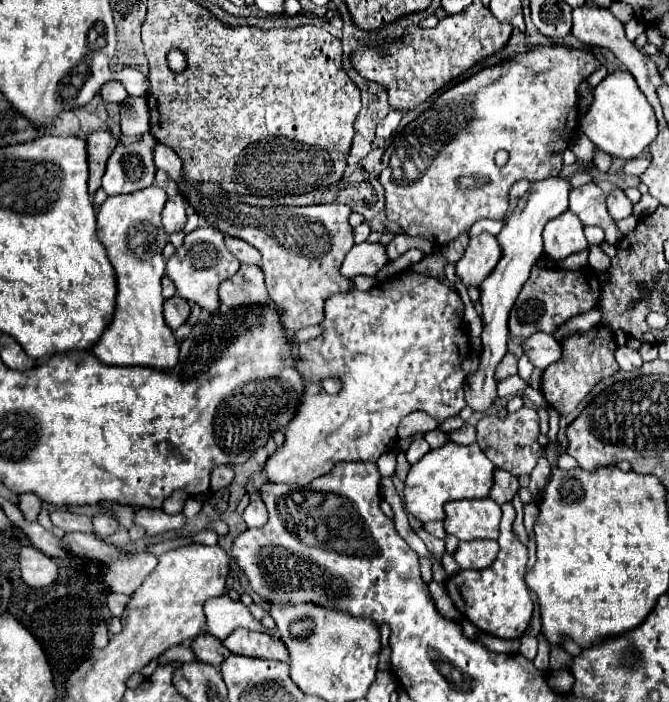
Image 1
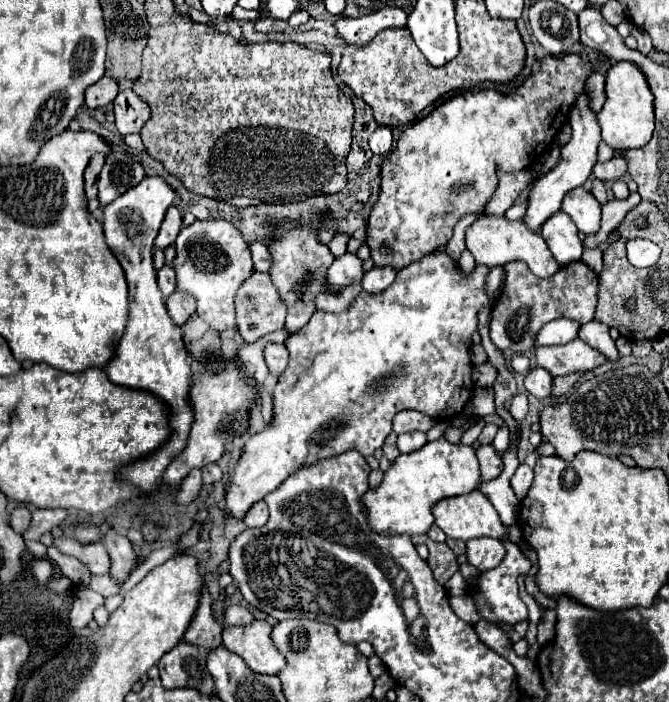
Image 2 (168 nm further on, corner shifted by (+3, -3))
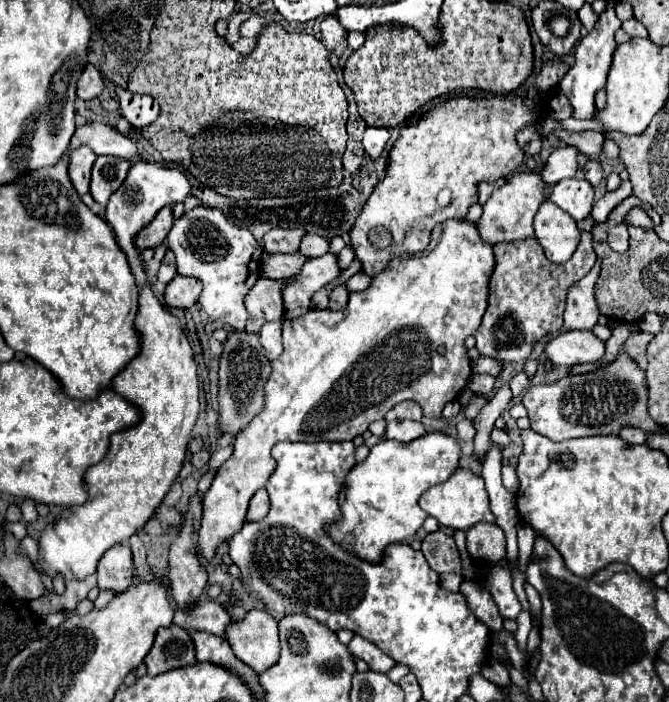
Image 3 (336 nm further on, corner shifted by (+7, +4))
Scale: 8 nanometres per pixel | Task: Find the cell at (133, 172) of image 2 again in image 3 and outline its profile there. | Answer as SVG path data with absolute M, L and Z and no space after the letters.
M97 157L91 175L91 195L99 205L107 205L111 193L121 187L131 163L117 157Z

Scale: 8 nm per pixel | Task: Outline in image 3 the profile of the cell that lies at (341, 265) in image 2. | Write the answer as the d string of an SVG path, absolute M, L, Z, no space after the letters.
M325 253L315 259L307 259L301 273L285 281L283 287L283 307L285 307L285 319L297 319L305 315L311 307L311 295L333 281L339 275L337 257L331 253Z

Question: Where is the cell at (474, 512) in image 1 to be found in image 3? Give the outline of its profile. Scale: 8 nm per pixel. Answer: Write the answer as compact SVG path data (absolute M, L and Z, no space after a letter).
M461 467L447 481L429 487L419 497L419 505L423 511L427 511L431 517L435 517L439 521L439 525L445 525L451 529L467 531L475 523L495 523L495 515L489 509L489 495L487 495L483 479L475 473L471 473L469 469L461 469Z

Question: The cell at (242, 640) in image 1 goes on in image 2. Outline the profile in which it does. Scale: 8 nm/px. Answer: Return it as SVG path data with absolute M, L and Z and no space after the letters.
M255 620L249 626L227 626L223 628L223 646L239 654L253 672L277 674L287 660L269 634L271 626L265 620Z

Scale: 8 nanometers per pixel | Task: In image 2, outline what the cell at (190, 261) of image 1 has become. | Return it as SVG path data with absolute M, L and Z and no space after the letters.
M195 220L191 226L183 228L175 240L177 256L173 268L177 272L177 290L189 292L197 300L197 314L217 332L235 328L235 306L233 298L243 280L253 272L253 262L249 260L249 246L233 224L225 220Z

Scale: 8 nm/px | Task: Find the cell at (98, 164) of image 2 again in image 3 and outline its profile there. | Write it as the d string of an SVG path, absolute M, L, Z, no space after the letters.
M81 145L69 153L69 177L79 195L89 191L91 167L93 167L95 159L97 159L97 155L87 145Z

